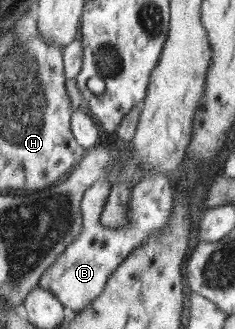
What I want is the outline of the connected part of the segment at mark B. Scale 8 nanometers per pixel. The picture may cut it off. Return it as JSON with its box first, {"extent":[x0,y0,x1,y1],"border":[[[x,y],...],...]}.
{"extent":[40,175,173,313],"border":[[[164,175],[141,179],[132,193],[132,203],[127,210],[127,224],[111,228],[103,226],[100,221],[103,205],[109,197],[109,182],[101,179],[93,183],[93,186],[85,191],[81,201],[80,207],[84,216],[81,234],[69,243],[63,253],[57,255],[56,263],[41,277],[40,287],[52,292],[61,304],[75,313],[93,304],[125,258],[133,254],[133,250],[139,249],[139,244],[145,242],[149,236],[157,236],[163,232],[173,212],[172,186],[171,179]]]}

